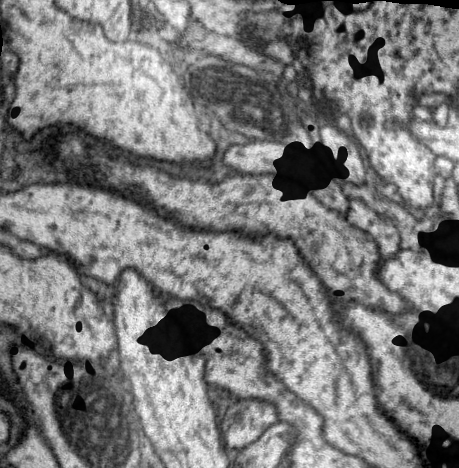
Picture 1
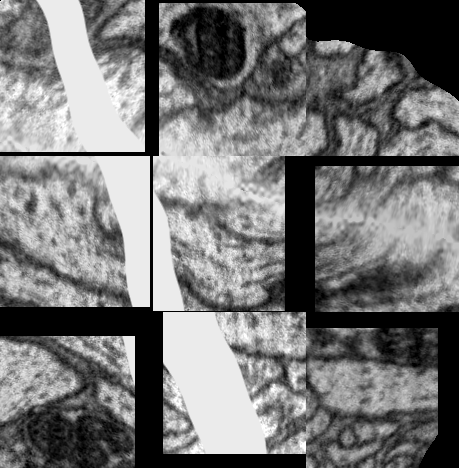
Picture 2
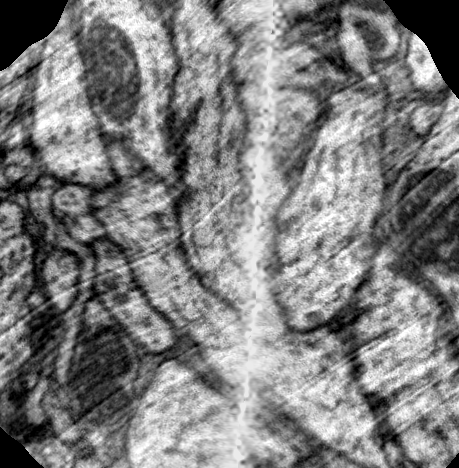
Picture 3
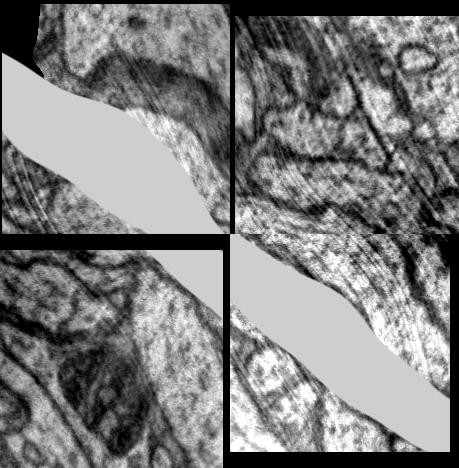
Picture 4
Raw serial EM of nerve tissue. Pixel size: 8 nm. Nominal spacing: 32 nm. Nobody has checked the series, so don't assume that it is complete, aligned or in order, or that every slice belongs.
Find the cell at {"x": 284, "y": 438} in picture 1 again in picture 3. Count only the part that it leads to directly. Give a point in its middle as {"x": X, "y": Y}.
{"x": 303, "y": 65}

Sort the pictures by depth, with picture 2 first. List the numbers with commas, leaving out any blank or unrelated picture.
2, 3, 1, 4

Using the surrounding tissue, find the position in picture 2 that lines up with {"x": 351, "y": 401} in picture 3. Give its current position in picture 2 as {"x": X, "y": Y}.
{"x": 21, "y": 192}

